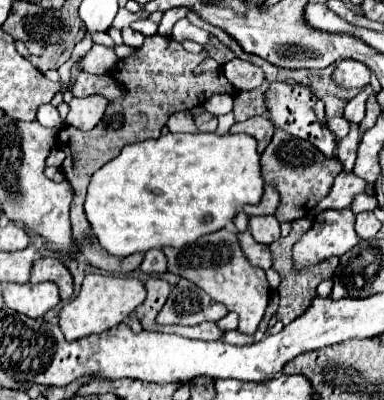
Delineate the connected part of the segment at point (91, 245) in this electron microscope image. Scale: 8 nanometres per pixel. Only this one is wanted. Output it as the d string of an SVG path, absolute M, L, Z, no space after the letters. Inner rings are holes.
M151 35L133 55L121 59L113 71L113 77L125 89L123 101L121 99L111 101L99 125L91 131L81 131L69 125L59 129L57 147L67 153L61 167L63 167L65 179L71 183L73 193L75 193L75 199L71 205L71 227L73 227L71 231L75 237L75 245L79 245L79 253L75 253L79 261L95 265L107 273L119 273L119 275L139 269L143 261L143 253L135 253L131 257L111 257L99 245L99 241L95 241L95 233L91 233L91 223L83 215L85 191L87 191L91 175L99 169L99 165L105 165L107 161L115 159L121 153L121 149L129 143L157 139L161 135L161 127L167 123L167 119L172 114L203 105L215 93L237 95L233 85L225 79L223 67L217 67L215 71L207 71L195 77L193 69L199 65L201 59L205 59L205 53L189 53L181 47L181 43L177 43L171 37Z

